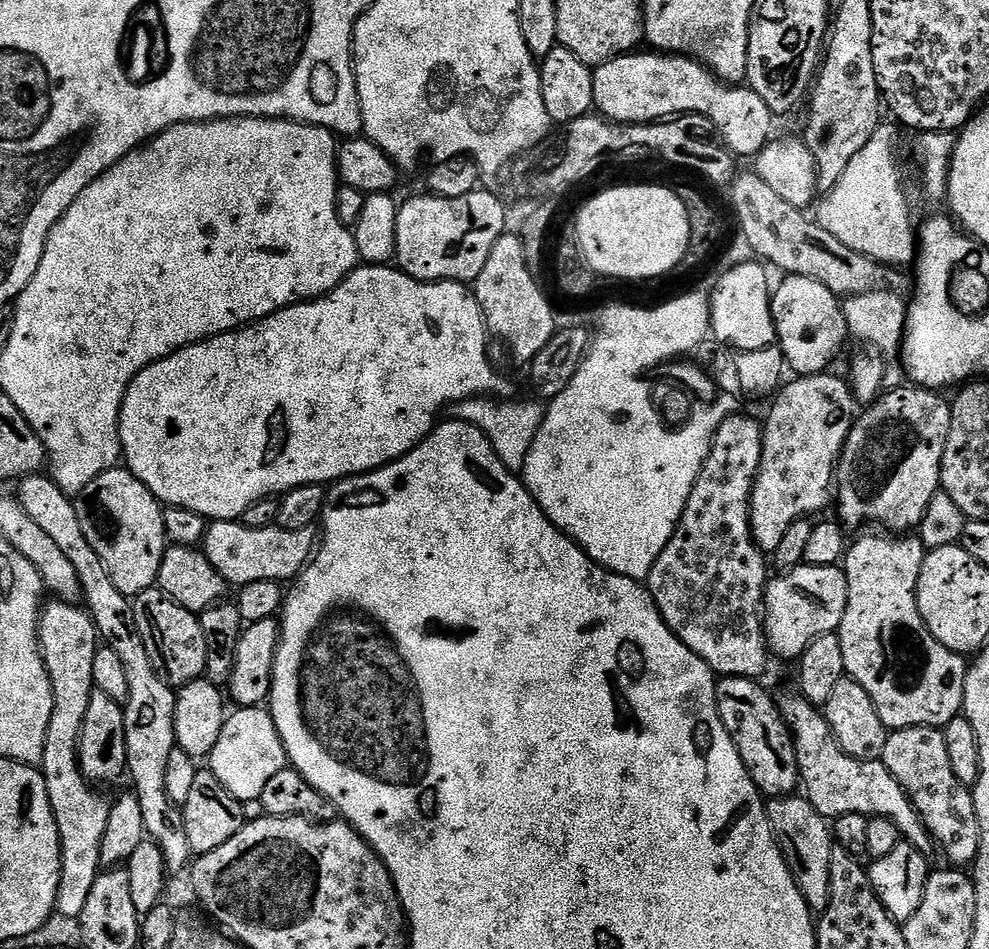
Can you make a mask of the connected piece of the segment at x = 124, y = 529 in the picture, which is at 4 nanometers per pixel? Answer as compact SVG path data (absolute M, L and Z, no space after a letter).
M117 466L90 481L79 493L75 506L86 542L94 546L94 554L102 558L110 582L121 594L135 598L153 587L166 547L164 508L153 492L127 467Z

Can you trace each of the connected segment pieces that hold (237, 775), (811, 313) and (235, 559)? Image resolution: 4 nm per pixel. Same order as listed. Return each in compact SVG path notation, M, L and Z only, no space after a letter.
M257 706L255 708L235 709L236 713L229 715L222 726L222 734L218 734L218 742L214 742L214 750L210 757L210 771L234 794L234 798L241 802L245 800L259 800L262 789L266 787L266 782L278 774L288 764L288 755L284 749L282 738L278 734L278 726L274 726L274 718L267 707Z
M792 274L785 275L782 280L771 293L771 314L785 365L799 377L821 375L849 339L841 299L809 277Z
M218 520L209 523L202 551L210 566L214 566L229 585L243 586L263 580L295 581L310 563L317 547L315 527L306 530L282 530L278 526L251 528L235 520Z

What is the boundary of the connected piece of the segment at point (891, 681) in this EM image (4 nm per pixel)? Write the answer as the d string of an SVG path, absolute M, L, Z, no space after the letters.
M880 534L884 536L864 536L851 541L845 551L842 567L848 583L846 614L838 635L842 642L844 671L856 680L870 694L889 730L901 728L938 728L943 730L955 716L961 715L964 706L964 683L968 677L969 661L961 653L946 650L924 627L918 602L916 587L918 574L926 555L923 542L912 534Z

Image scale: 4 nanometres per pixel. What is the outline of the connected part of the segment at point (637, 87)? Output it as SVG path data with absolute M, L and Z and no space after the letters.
M655 50L647 51L615 56L610 62L601 64L593 71L594 108L599 115L617 124L651 124L674 116L691 116L693 114L707 116L724 147L736 158L759 156L761 150L773 139L772 120L774 120L774 113L751 88L733 86L722 80L717 80L716 75L709 68L687 56L661 54Z

